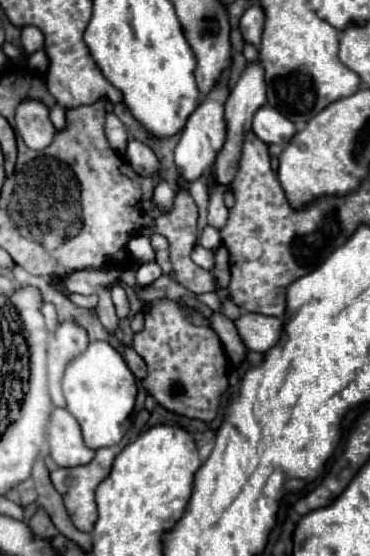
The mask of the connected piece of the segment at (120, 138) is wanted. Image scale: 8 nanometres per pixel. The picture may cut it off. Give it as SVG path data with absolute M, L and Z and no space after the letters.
M107 114L107 122L105 122L105 134L109 138L109 144L113 146L113 150L121 156L125 156L127 150L127 130L121 124L121 120L115 114Z

